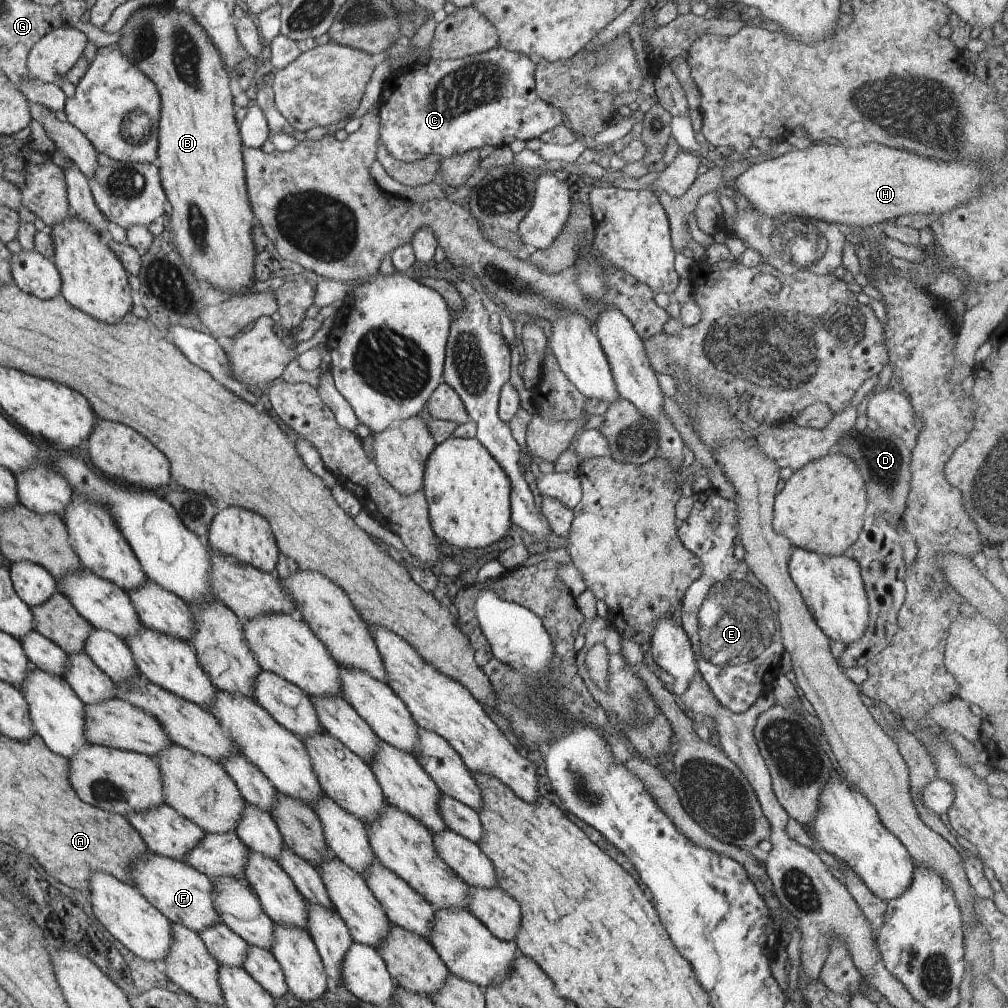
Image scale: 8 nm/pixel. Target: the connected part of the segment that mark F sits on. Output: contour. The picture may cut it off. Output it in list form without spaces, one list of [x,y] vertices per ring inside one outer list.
[[[149,850],[148,860],[139,860],[132,864],[131,876],[134,877],[135,888],[172,924],[179,923],[199,933],[215,923],[222,923],[211,896],[212,879],[186,861],[164,858]]]

